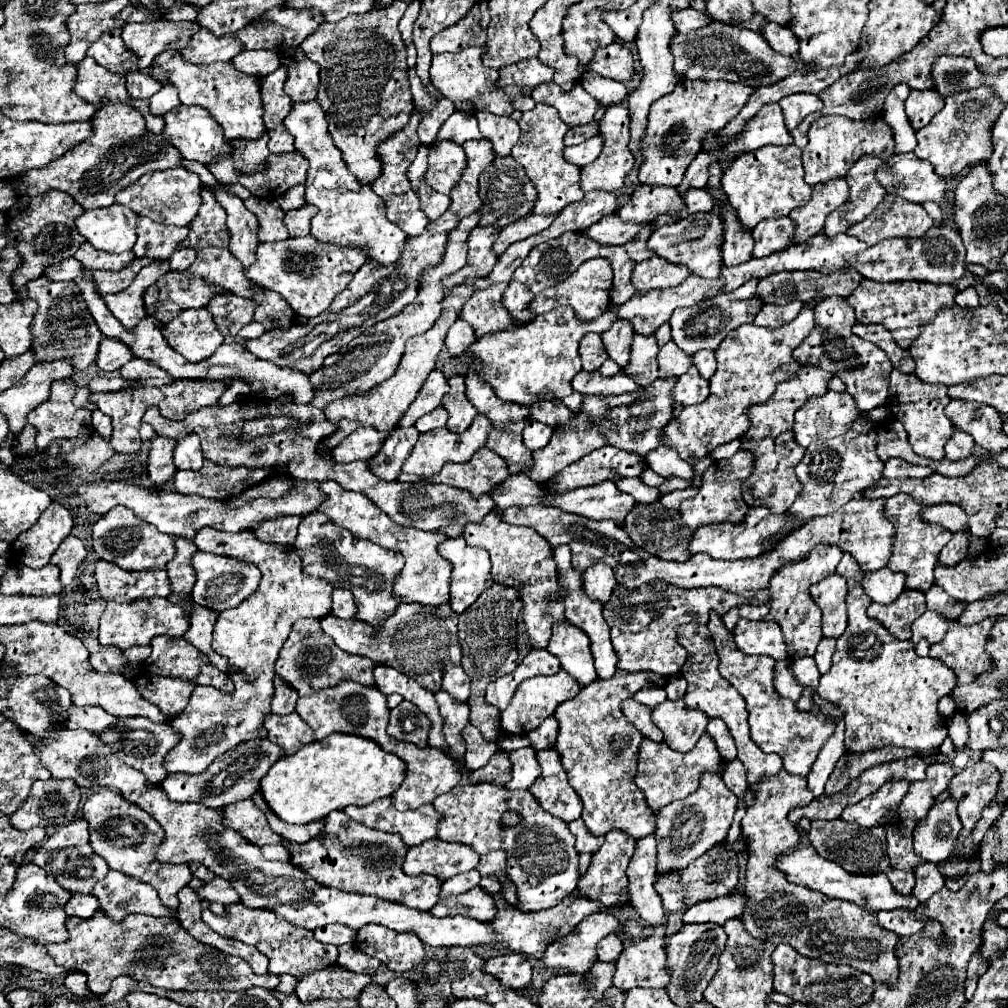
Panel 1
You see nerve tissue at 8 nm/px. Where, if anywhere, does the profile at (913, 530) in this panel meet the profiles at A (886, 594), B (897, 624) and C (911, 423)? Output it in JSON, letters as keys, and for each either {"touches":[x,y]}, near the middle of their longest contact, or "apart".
{"A":{"touches":[899,571]},"B":{"touches":[915,590]},"C":"apart"}

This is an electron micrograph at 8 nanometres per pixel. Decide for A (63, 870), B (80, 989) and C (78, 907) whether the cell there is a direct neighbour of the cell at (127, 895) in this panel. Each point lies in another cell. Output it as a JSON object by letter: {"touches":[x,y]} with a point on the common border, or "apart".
{"A":{"touches":[98,881]},"B":"apart","C":{"touches":[96,899]}}

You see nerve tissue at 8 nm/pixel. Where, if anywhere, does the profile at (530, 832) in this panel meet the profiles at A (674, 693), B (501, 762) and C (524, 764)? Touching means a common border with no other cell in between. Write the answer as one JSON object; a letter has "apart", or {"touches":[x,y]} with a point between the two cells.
{"A":"apart","B":{"touches":[484,781]},"C":{"touches":[515,789]}}

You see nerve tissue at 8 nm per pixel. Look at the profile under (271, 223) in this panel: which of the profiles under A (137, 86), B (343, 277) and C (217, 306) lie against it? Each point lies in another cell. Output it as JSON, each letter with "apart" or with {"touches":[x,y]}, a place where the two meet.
{"A":"apart","B":{"touches":[274,241]},"C":"apart"}

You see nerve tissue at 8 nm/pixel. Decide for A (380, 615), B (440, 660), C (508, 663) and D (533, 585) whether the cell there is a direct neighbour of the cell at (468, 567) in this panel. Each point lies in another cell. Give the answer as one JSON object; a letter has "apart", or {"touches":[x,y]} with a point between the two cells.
{"A":"apart","B":{"touches":[452,609]},"C":{"touches":[474,600]},"D":{"touches":[487,554]}}

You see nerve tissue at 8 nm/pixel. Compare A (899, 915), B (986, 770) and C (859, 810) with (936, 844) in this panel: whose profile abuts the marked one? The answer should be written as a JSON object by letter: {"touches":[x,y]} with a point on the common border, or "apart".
{"A":"apart","B":{"touches":[958,815]},"C":"apart"}

